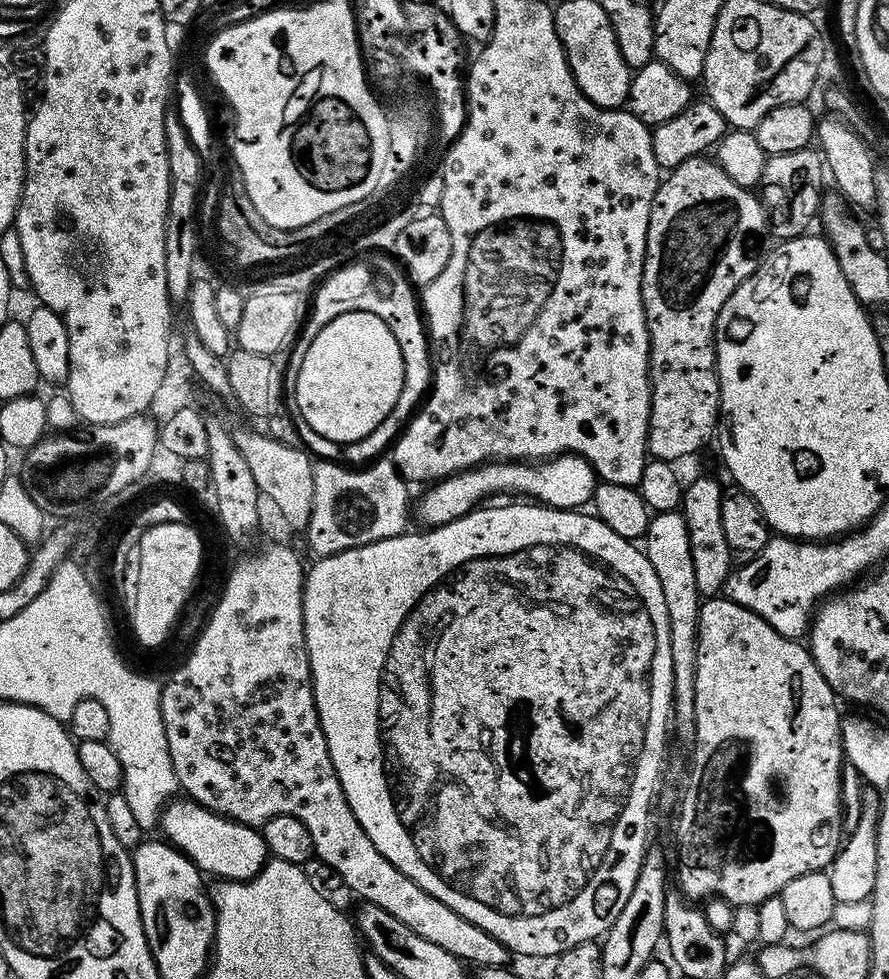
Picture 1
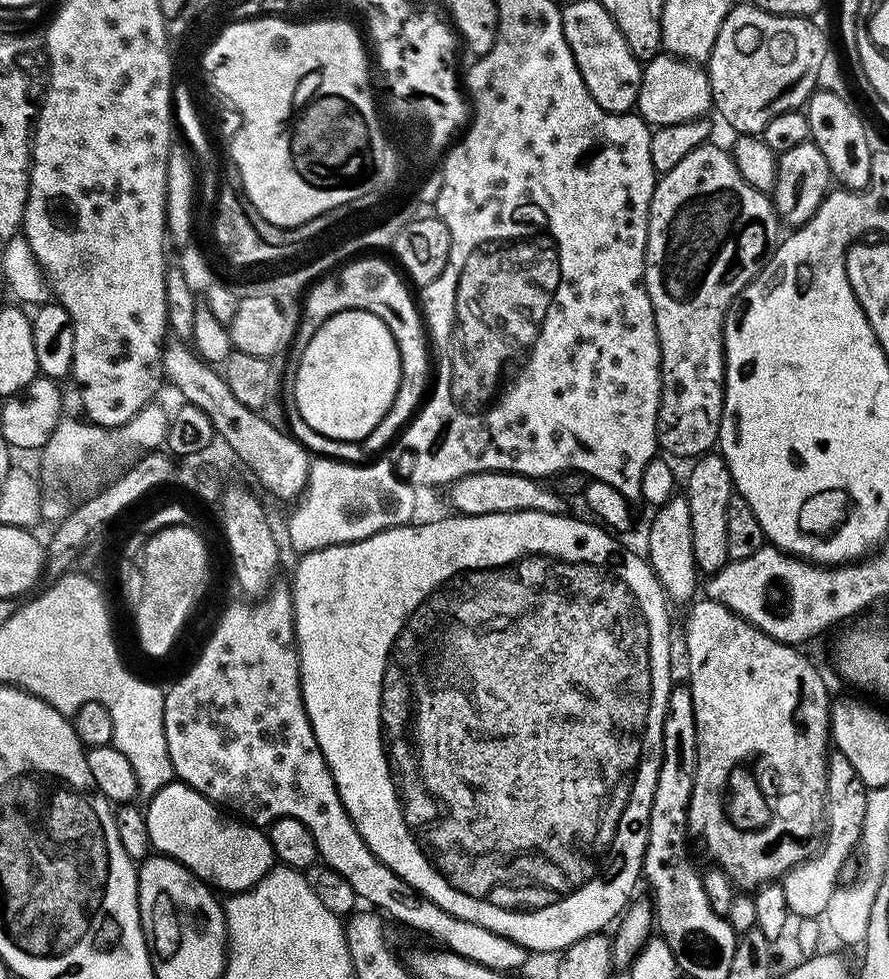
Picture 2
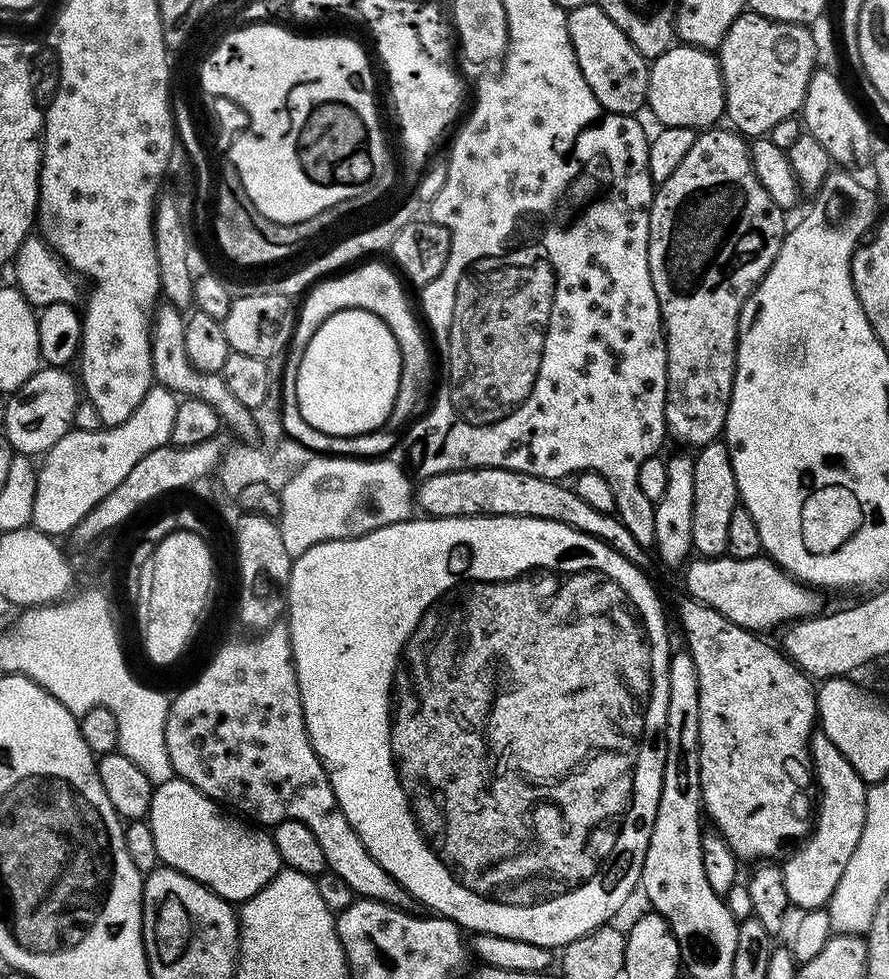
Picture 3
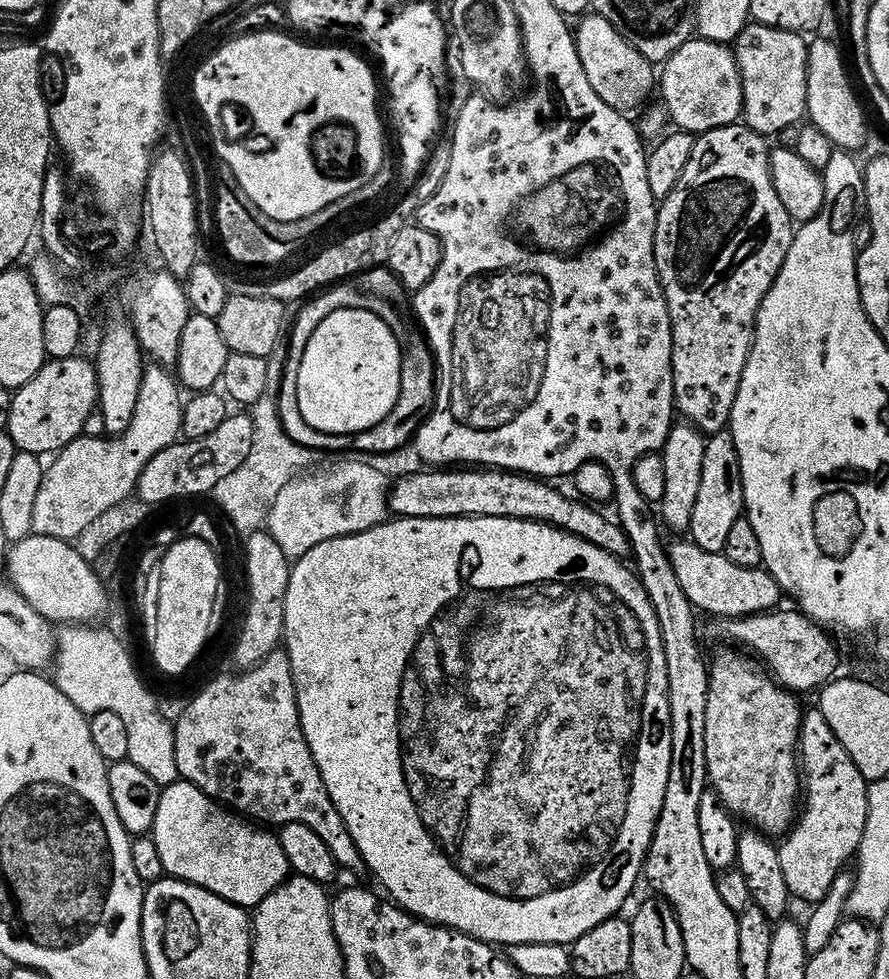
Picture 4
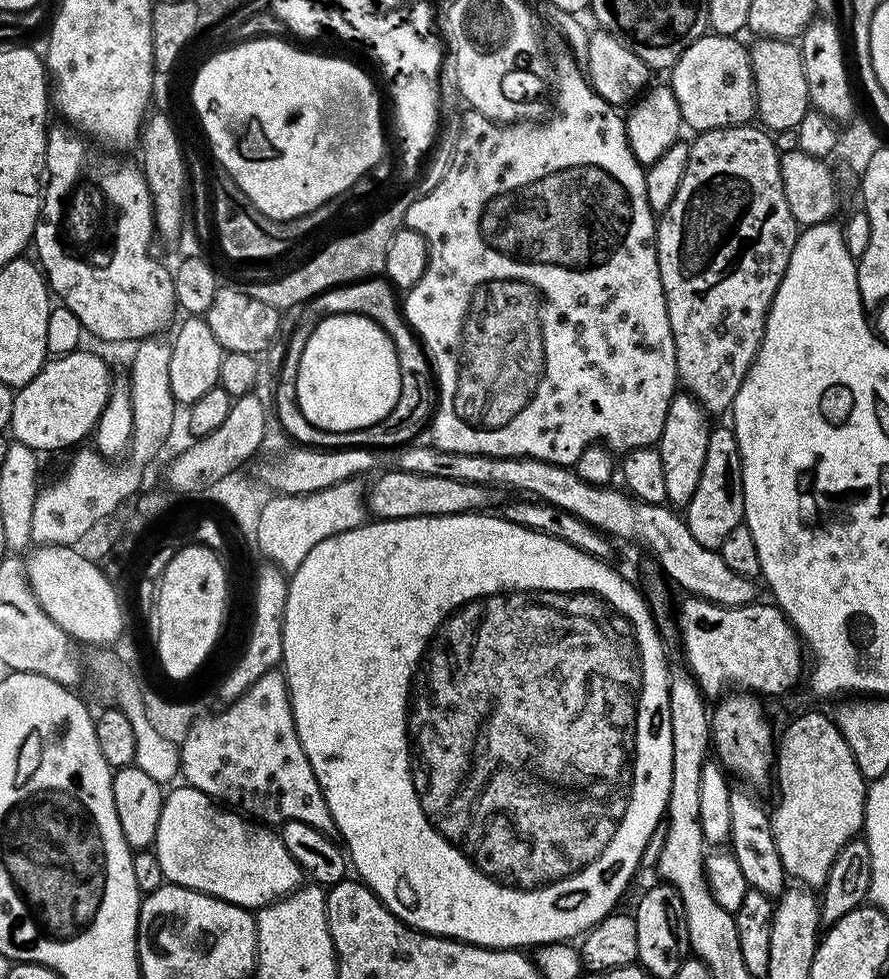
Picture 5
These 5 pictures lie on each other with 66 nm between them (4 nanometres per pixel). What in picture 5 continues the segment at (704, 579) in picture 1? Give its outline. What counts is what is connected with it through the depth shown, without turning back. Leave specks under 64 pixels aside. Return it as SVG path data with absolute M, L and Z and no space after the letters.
M731 427L712 428L710 442L706 446L706 462L702 466L702 478L698 478L698 490L690 498L686 509L690 534L698 546L719 550L734 526L744 523L744 487L742 466L735 431Z

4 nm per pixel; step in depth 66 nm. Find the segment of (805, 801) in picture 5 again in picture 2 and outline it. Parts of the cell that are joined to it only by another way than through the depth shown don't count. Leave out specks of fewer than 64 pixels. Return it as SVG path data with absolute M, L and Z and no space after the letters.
M838 751L827 757L828 765L828 807L826 809L826 835L824 844L816 855L806 862L794 866L784 873L782 883L786 890L786 906L796 918L823 917L830 898L835 894L840 871L848 859L853 859L860 842L860 831L866 818L866 802L869 789L864 787L862 778L850 766L850 761Z

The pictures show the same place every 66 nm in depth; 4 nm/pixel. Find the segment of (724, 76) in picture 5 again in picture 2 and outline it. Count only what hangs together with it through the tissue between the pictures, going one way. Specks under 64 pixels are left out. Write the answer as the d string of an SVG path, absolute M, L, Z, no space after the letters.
M667 54L658 55L643 65L635 111L645 124L665 128L699 120L707 117L708 108L710 112L712 107L712 87L708 81L708 73L701 65Z

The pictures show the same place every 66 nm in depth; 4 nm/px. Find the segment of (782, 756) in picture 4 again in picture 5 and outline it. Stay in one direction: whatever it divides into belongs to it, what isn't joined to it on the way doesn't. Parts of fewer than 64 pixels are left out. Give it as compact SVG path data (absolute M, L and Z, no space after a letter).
M747 690L725 695L710 712L710 744L715 759L733 777L741 776L752 784L769 783L774 768L774 736L772 724L764 713L765 701Z

